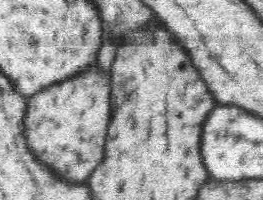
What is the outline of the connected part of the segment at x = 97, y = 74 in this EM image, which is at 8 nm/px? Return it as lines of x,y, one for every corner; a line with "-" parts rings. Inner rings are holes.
100,65
88,66
79,74
74,74
72,79
66,79
62,83
50,85
48,89
36,93
32,101
28,103
28,141
32,141
32,149
36,149
36,157
40,161
48,161
60,177
68,177
68,181
86,181
88,175
96,169
96,165
104,159
104,145
106,145
106,129
112,117
110,107
110,77
111,72
100,69

